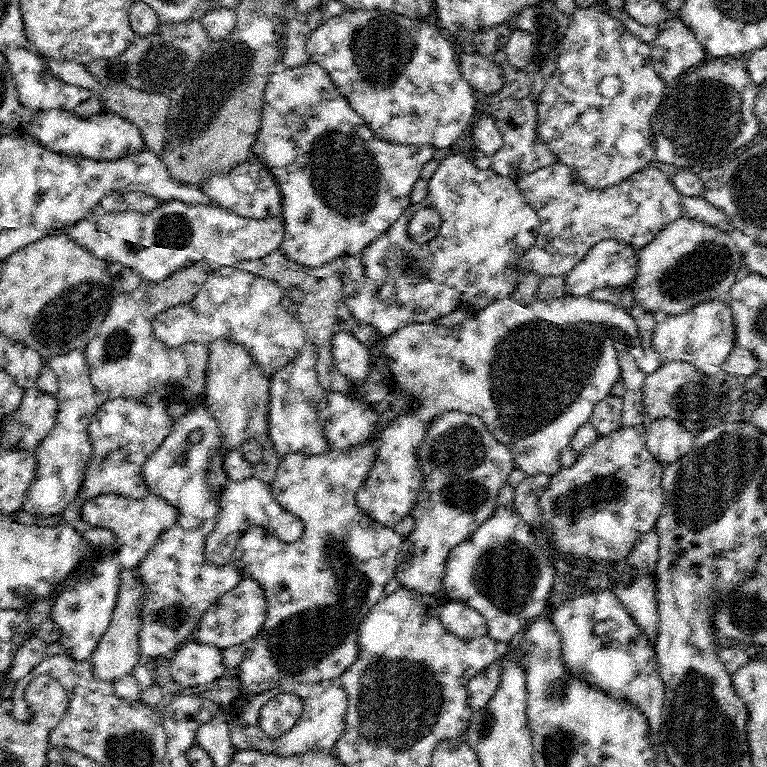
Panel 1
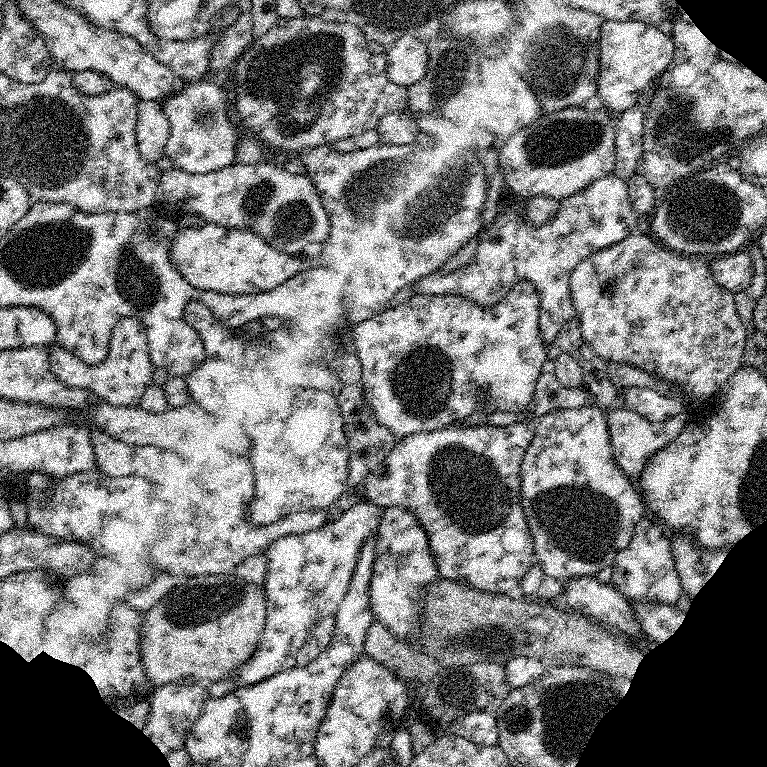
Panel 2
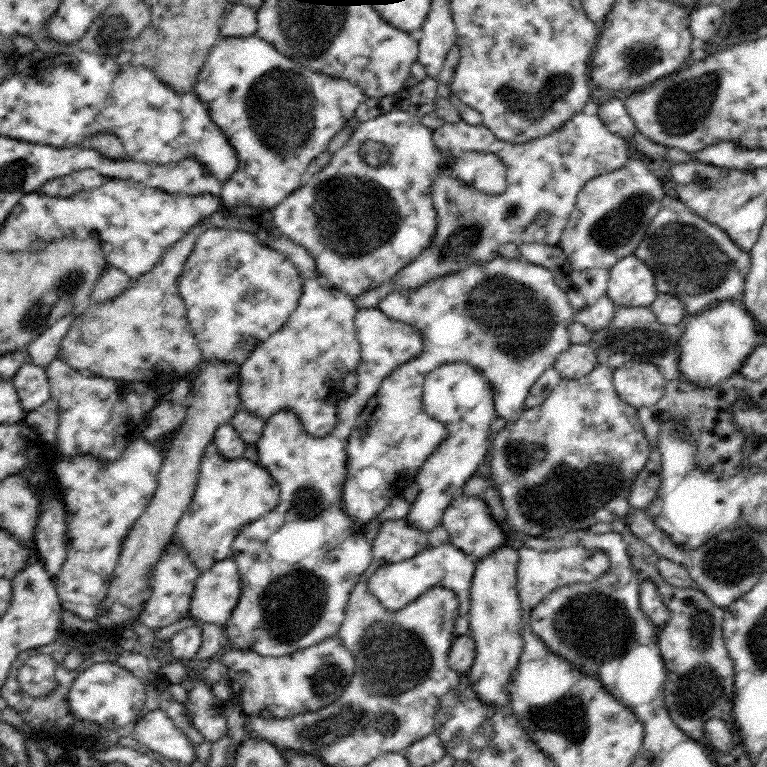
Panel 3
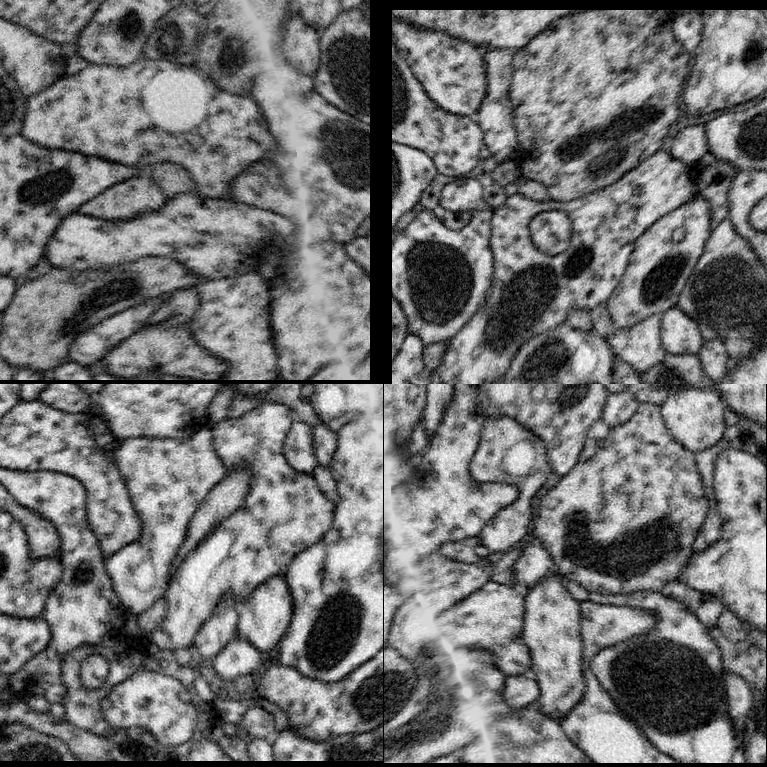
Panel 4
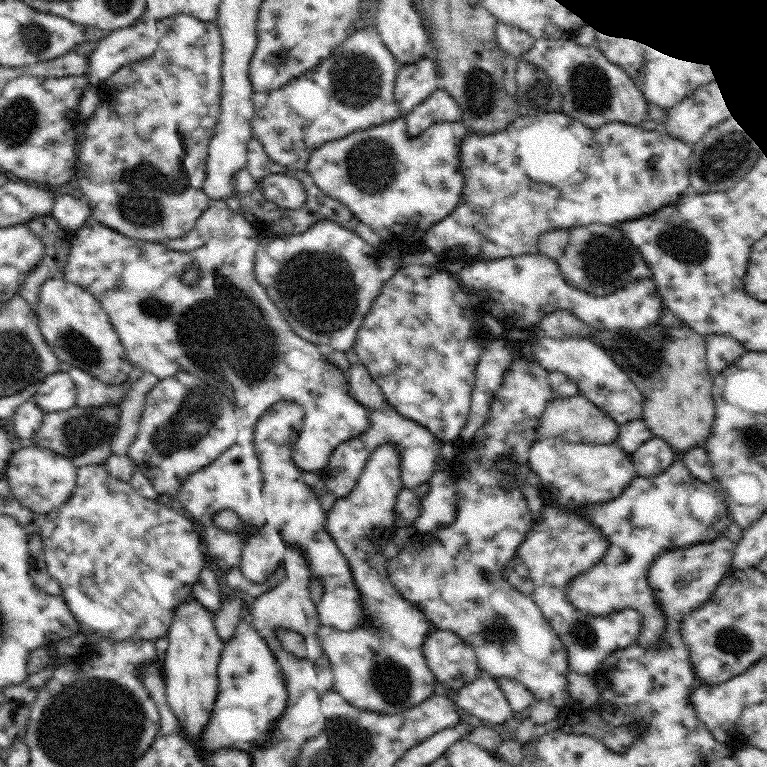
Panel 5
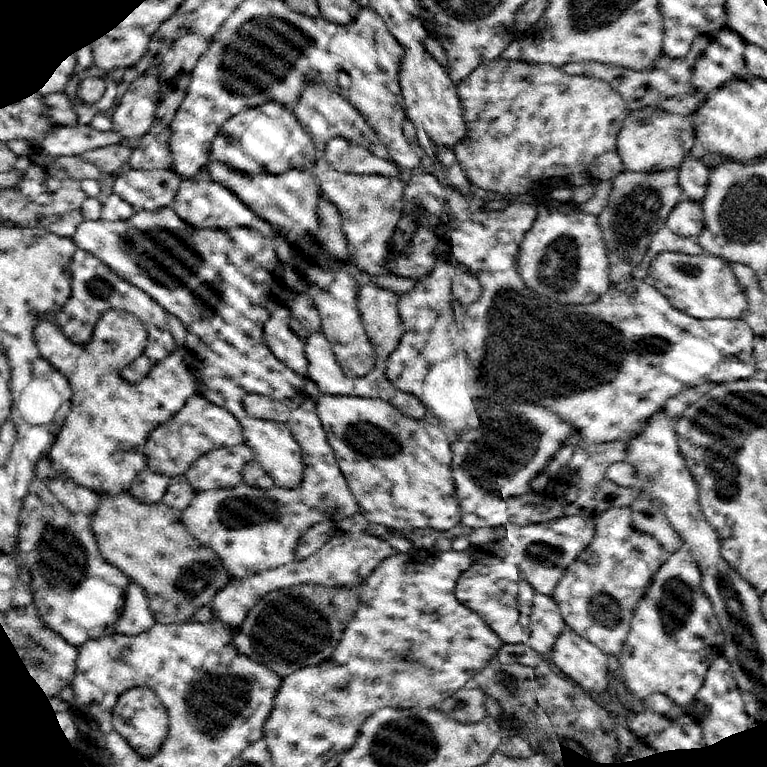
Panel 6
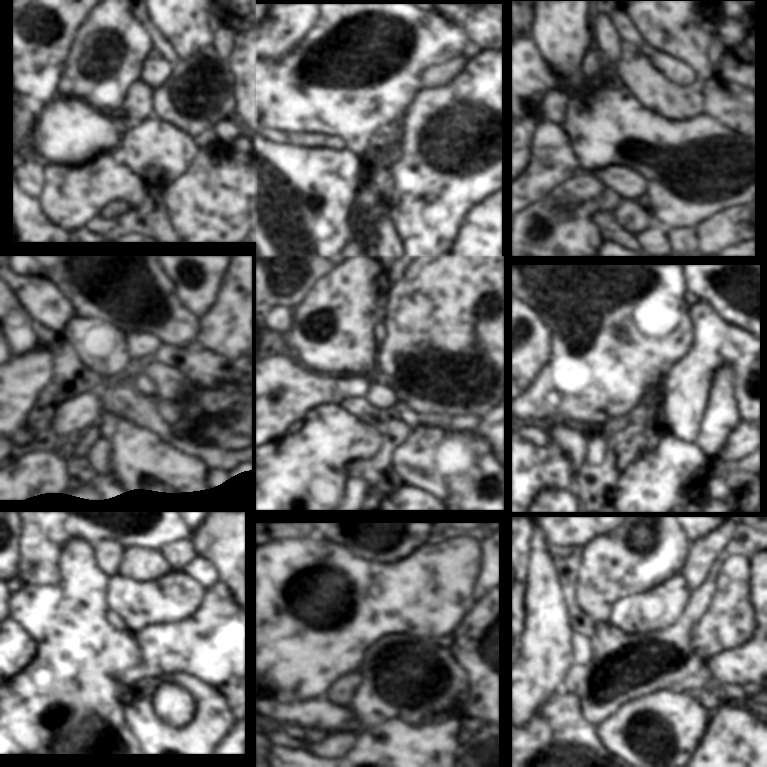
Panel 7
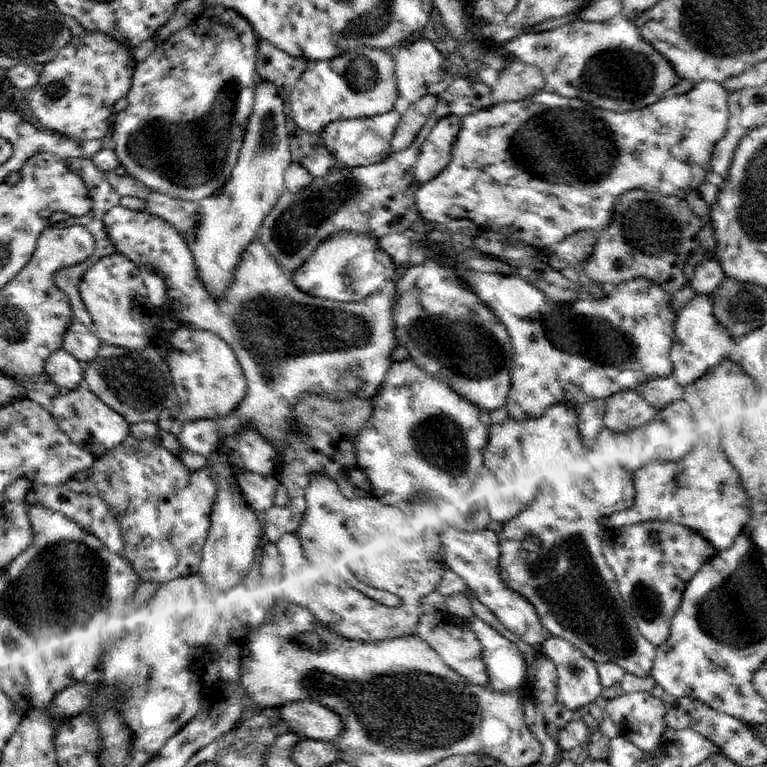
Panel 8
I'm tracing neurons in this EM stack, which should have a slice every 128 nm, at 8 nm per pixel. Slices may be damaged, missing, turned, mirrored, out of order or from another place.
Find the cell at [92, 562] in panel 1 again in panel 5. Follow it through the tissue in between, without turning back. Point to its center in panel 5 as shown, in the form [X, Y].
[561, 546]

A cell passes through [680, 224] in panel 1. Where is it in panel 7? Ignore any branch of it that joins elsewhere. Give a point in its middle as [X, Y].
[180, 7]

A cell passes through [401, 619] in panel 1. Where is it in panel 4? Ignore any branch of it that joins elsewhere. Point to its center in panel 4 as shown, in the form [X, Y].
[449, 709]

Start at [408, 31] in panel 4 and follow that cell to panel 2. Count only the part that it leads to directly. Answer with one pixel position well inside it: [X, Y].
[633, 439]

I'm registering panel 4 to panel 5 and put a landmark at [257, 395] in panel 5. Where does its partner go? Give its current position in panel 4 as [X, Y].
[475, 384]

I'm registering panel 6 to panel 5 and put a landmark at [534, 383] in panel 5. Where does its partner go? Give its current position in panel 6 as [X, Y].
[282, 484]

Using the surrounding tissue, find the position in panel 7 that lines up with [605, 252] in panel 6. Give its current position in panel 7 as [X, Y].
[227, 66]

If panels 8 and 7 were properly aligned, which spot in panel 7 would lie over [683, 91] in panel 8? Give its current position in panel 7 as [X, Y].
[436, 544]

